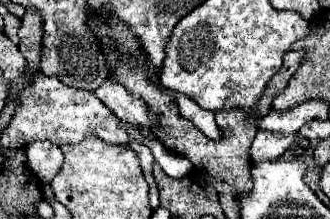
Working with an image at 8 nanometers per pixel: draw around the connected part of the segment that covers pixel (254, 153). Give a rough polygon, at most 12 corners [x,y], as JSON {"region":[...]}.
{"region":[[258,130],[250,146],[254,162],[280,158],[294,134],[276,138]]}

